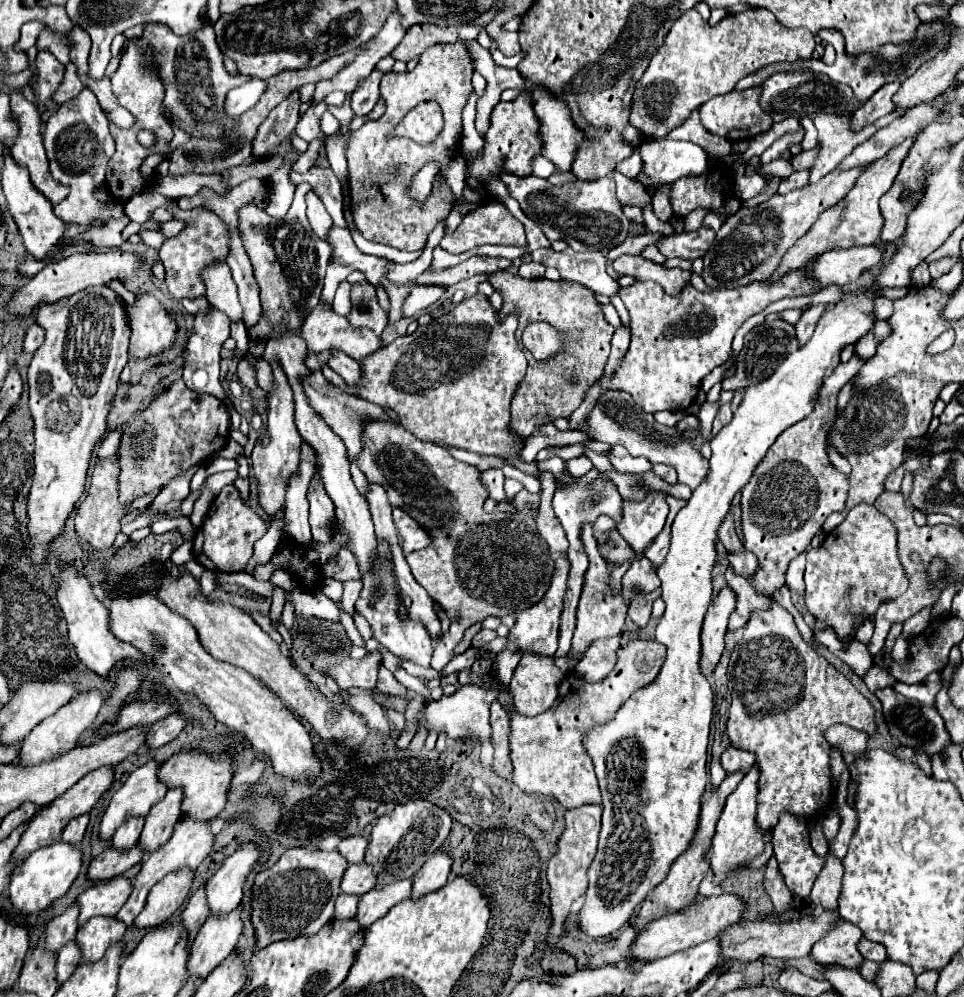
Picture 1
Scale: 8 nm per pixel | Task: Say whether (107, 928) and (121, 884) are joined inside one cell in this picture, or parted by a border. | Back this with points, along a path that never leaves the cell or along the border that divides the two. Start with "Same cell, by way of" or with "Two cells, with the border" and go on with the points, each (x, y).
Two cells, with the border (79, 927), (87, 925), (87, 922), (89, 920), (92, 920), (94, 917), (115, 918)

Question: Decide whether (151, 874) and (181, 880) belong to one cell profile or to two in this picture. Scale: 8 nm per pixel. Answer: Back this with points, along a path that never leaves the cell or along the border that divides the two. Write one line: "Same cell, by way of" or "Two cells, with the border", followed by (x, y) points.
Two cells, with the border (146, 901), (148, 893), (151, 893), (151, 890), (170, 873), (185, 868), (191, 869), (194, 872)

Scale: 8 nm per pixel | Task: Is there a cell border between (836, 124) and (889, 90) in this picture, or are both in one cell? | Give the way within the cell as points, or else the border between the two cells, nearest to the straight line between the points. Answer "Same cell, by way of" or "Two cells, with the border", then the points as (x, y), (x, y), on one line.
Two cells, with the border (853, 112), (852, 129), (860, 130), (866, 125), (875, 123), (880, 117), (885, 117), (888, 113), (892, 113), (897, 108)

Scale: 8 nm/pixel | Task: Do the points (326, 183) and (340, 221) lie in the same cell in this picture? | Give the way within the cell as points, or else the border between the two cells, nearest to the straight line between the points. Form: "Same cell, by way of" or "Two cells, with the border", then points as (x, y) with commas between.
Same cell, by way of (327, 198)

